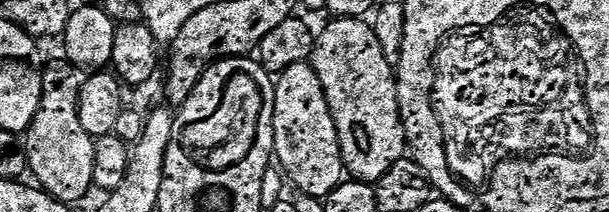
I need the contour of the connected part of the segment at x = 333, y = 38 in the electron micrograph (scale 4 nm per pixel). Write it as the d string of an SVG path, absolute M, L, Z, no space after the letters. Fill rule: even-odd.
M334 18L331 24L327 26L323 32L317 33L317 44L314 47L312 63L314 69L318 71L318 77L321 79L325 87L327 96L330 97L330 109L334 112L334 121L338 126L338 140L342 143L342 161L346 164L346 171L355 180L363 182L377 182L381 180L384 174L388 174L388 170L398 160L403 159L407 155L408 145L406 139L406 130L403 124L403 105L400 103L399 77L396 75L395 65L390 65L388 50L383 46L381 38L373 27L370 28L362 18Z

